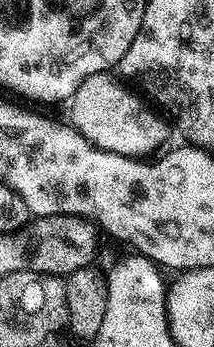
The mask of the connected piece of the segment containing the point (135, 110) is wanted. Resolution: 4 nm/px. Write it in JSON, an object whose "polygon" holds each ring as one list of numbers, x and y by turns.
{"polygon":[[100,72,91,74,91,78,84,80,68,101,68,119,79,130,79,134,83,134,83,138,87,138,95,147,102,148,105,152,134,158,152,157,162,147,160,144,168,138,169,128,132,87,126,86,114,76,109,72]]}

